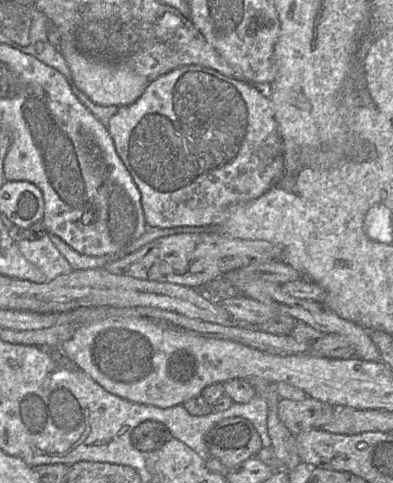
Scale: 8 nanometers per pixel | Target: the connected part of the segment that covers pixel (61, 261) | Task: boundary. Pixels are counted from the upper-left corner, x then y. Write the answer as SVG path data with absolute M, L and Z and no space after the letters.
M48 235L38 240L21 240L17 243L23 256L38 267L49 281L72 270Z

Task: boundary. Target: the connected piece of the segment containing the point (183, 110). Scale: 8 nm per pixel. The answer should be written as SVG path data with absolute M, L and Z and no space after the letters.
M188 65L179 67L161 77L154 80L153 82L150 82L144 93L141 95L141 97L135 101L134 103L126 106L117 106L118 111L116 114L114 114L110 121L109 125L107 127L107 131L110 134L117 154L119 155L120 159L124 163L125 167L129 171L134 183L138 187L140 194L141 194L141 205L144 212L144 217L146 220L146 224L148 227L154 227L154 228L174 228L174 227L181 227L181 226L204 226L204 227L217 227L220 223L220 221L224 218L226 211L228 208L232 205L238 204L238 203L244 203L248 201L255 200L262 196L264 193L266 193L280 178L282 175L282 172L284 170L284 157L283 157L283 141L281 138L281 135L278 130L278 125L274 117L274 111L272 108L272 105L266 96L266 94L262 91L262 87L259 87L255 84L237 80L234 78L231 78L229 76L226 76L214 69L207 68L204 66L199 65Z

